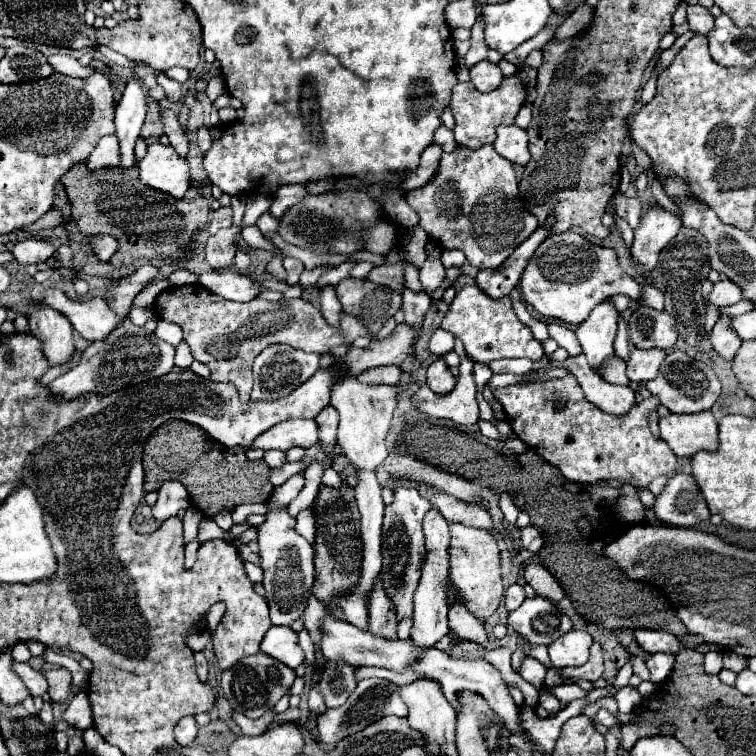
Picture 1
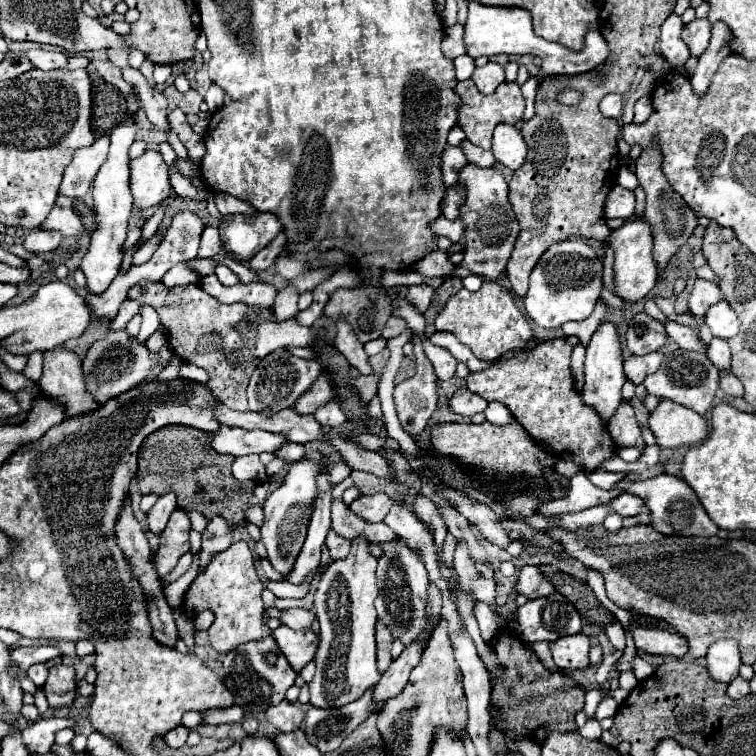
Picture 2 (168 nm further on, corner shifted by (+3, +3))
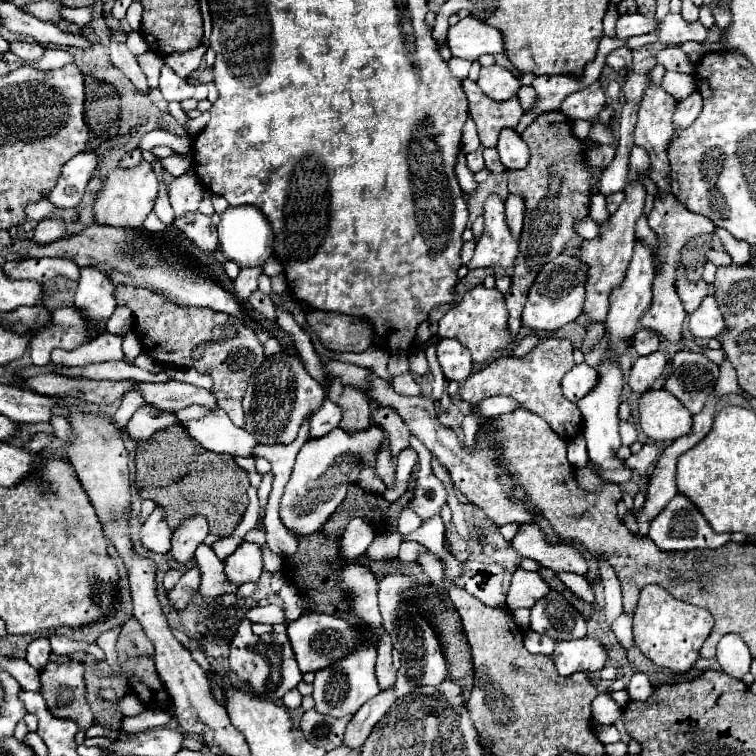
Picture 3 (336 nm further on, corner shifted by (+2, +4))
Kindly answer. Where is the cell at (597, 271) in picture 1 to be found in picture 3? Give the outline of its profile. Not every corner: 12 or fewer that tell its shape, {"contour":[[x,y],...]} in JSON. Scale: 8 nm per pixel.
{"contour":[[572,254],[540,270],[522,324],[554,332],[578,320],[586,266]]}

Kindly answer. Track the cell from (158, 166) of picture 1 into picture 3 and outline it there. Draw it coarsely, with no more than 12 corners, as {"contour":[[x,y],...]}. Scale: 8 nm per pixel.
{"contour":[[148,162],[114,168],[94,200],[94,220],[140,228],[158,178]]}

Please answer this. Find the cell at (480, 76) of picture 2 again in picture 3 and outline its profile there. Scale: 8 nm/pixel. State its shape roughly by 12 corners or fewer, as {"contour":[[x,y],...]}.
{"contour":[[494,64],[480,68],[478,86],[498,102],[518,94],[520,80]]}

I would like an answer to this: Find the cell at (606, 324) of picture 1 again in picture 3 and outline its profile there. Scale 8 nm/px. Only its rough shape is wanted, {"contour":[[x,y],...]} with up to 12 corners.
{"contour":[[600,366],[598,386],[578,402],[588,458],[606,482],[632,470],[616,456],[622,372]]}

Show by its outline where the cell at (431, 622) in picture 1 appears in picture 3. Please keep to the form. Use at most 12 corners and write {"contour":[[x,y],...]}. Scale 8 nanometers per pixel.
{"contour":[[394,688],[368,700],[350,720],[344,746],[362,748],[396,702]]}

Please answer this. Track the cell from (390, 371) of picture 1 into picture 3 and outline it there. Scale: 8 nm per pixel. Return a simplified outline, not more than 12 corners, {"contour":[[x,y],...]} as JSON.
{"contour":[[338,380],[326,396],[342,408],[342,430],[370,428],[366,396],[342,388]]}

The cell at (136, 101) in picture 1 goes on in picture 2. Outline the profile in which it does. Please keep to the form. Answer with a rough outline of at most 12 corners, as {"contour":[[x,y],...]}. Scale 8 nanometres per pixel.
{"contour":[[135,113],[111,131],[93,181],[95,231],[81,261],[91,293],[119,273],[133,209]]}

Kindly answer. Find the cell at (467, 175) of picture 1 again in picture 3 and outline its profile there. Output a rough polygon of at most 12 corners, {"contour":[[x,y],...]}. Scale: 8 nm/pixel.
{"contour":[[492,194],[468,268],[514,266],[518,244]]}

